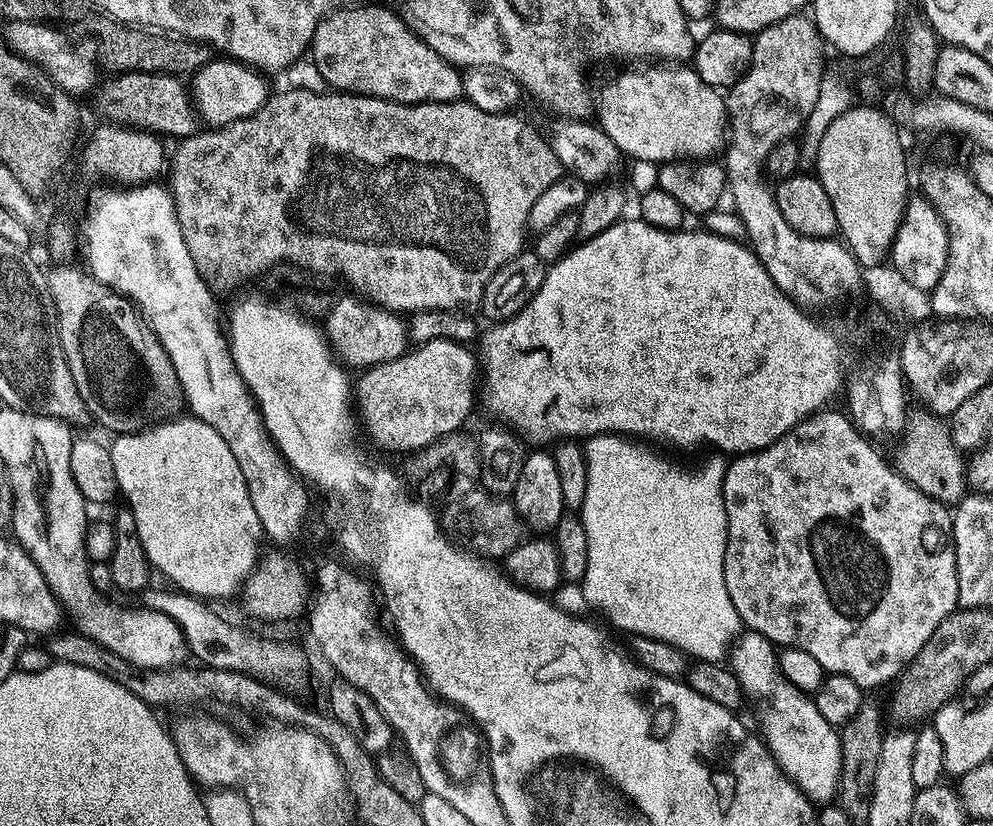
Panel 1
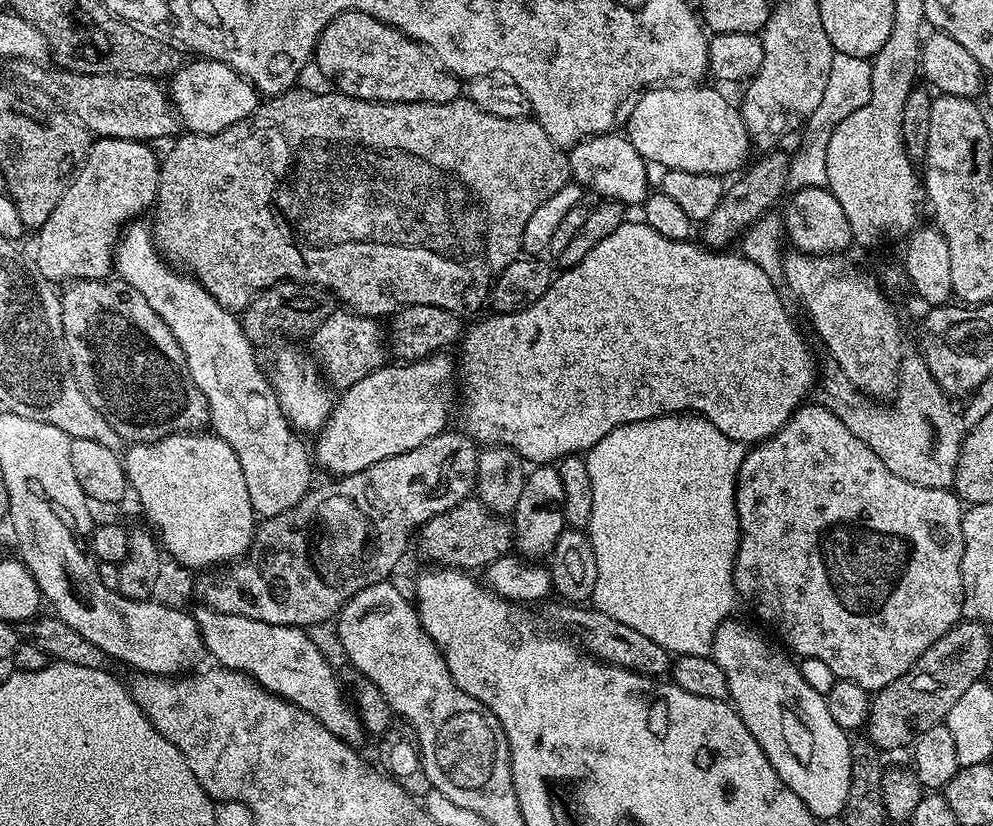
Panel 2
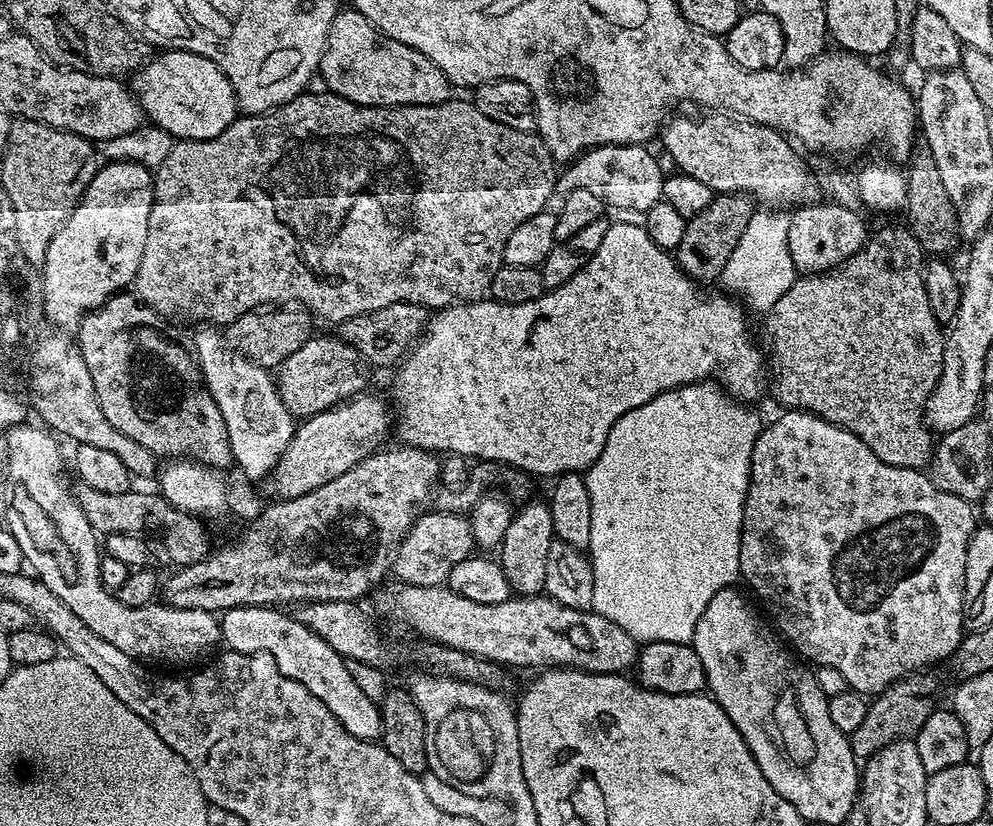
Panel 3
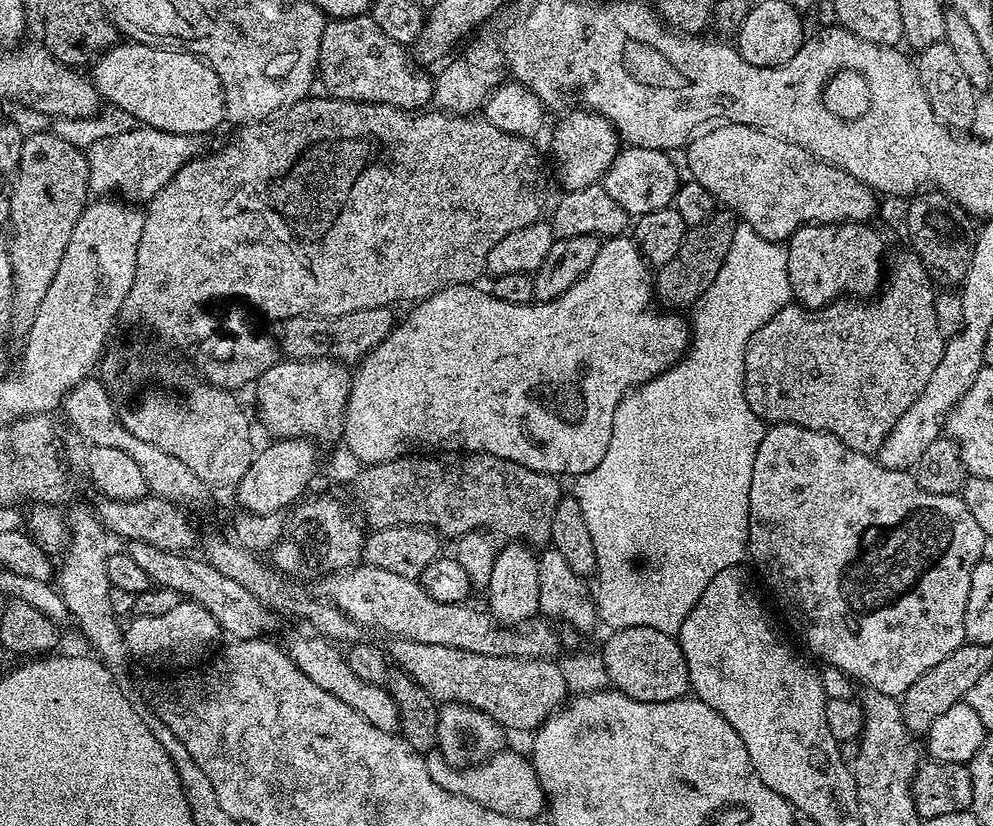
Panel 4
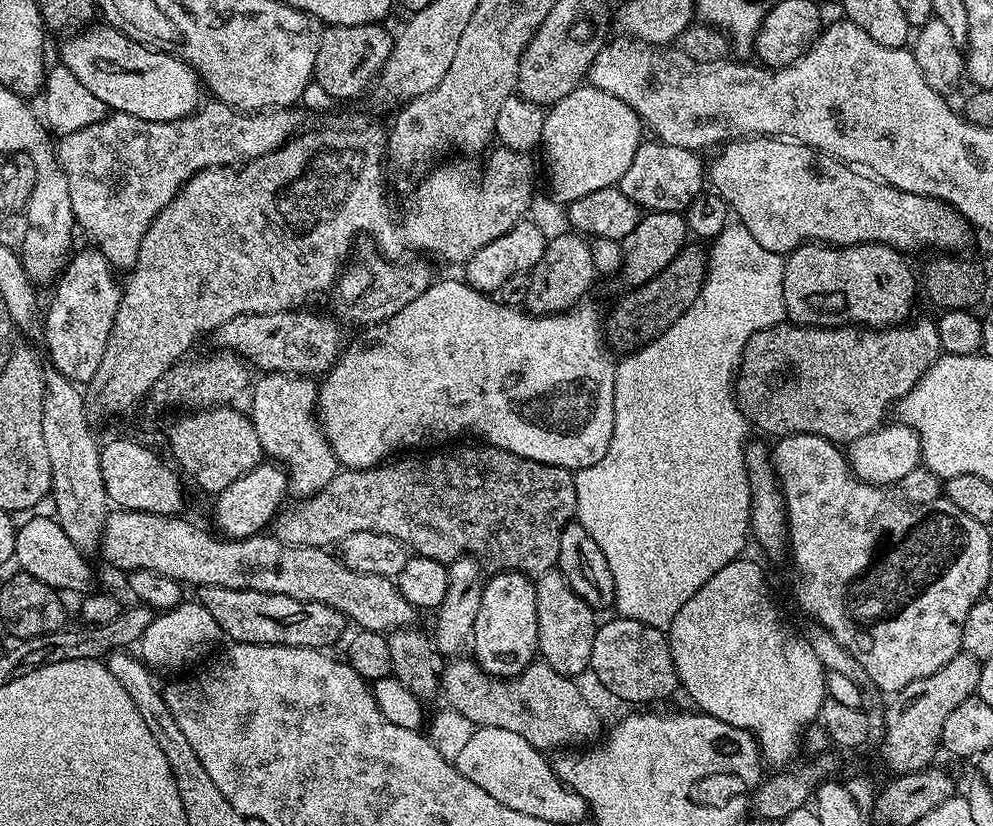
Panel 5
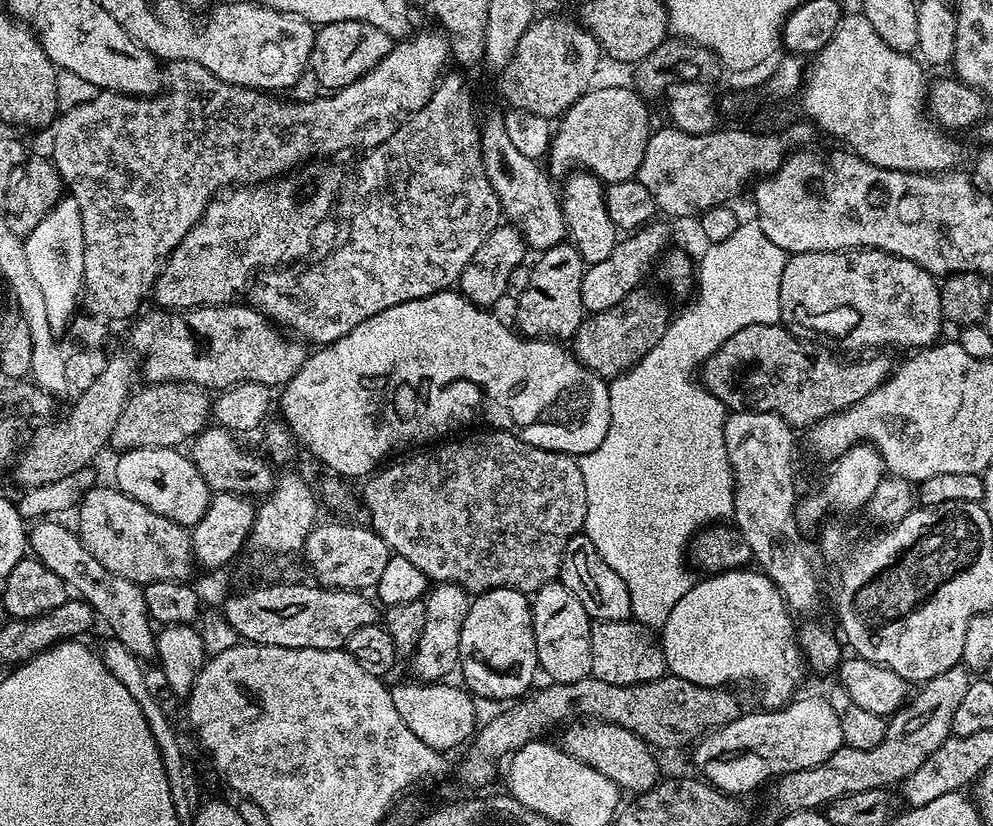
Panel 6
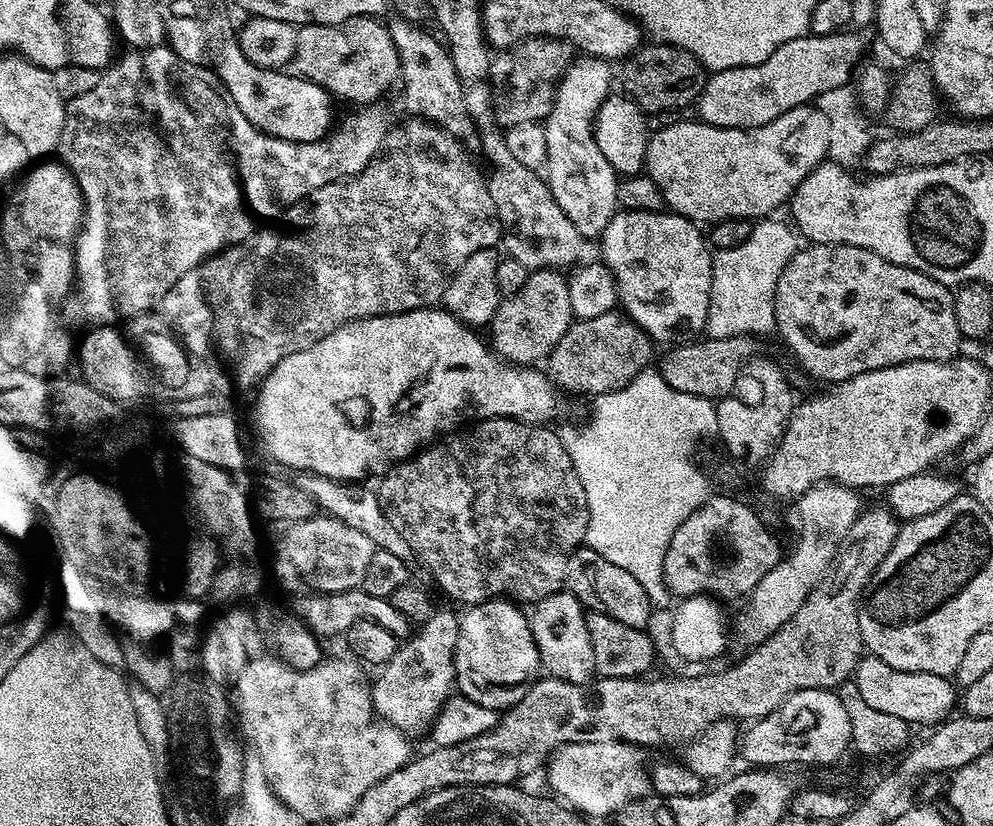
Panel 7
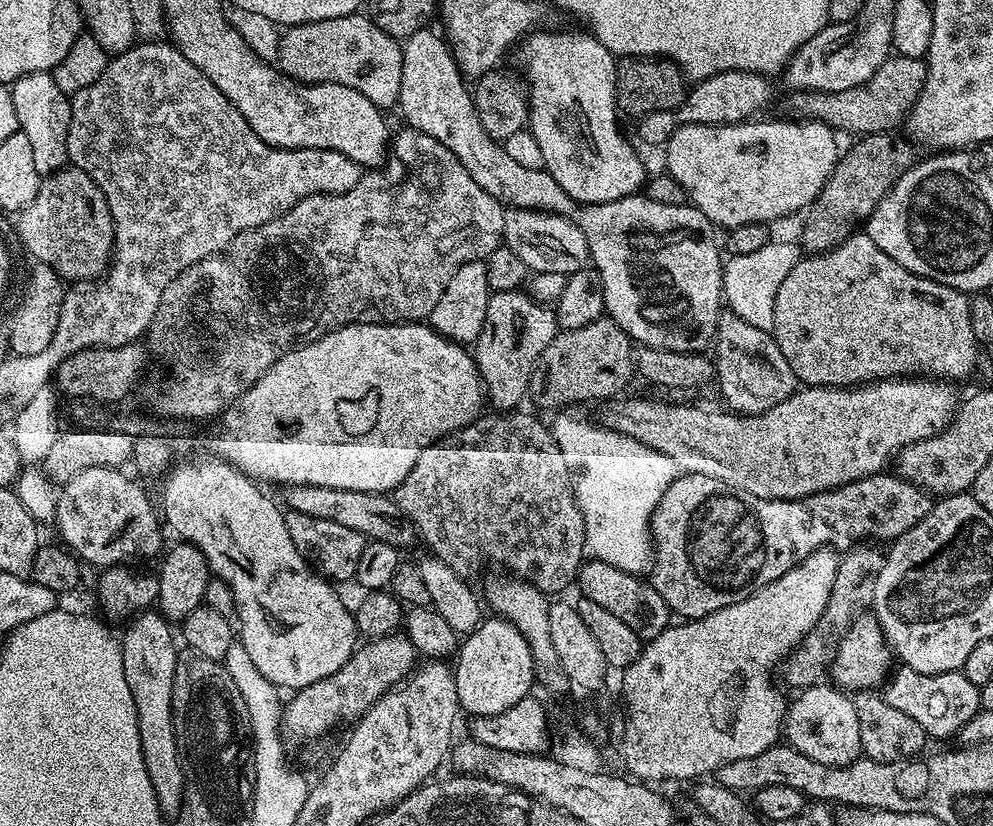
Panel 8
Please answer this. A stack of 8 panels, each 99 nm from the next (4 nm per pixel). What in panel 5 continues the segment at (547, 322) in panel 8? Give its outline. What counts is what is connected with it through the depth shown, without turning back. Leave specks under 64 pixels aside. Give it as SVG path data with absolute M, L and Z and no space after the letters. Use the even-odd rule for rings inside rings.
M564 230L561 236L549 239L542 258L538 258L532 271L528 273L530 290L526 290L526 302L523 307L534 316L556 316L559 312L577 307L580 300L592 288L598 279L596 263L592 257L591 243L583 235L572 230Z

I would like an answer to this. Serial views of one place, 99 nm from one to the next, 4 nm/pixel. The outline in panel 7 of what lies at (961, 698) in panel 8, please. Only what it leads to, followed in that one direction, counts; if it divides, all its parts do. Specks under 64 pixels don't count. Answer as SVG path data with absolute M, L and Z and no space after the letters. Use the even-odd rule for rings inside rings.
M871 654L865 655L860 663L856 665L854 679L858 686L858 692L862 694L862 698L874 710L882 710L885 714L895 714L898 718L902 718L909 726L916 724L928 724L927 726L935 726L943 724L945 720L953 715L954 709L958 704L958 688L955 683L947 676L939 676L938 674L926 674L925 672L907 672L906 670L894 670L894 666L886 666L886 662L882 662Z

